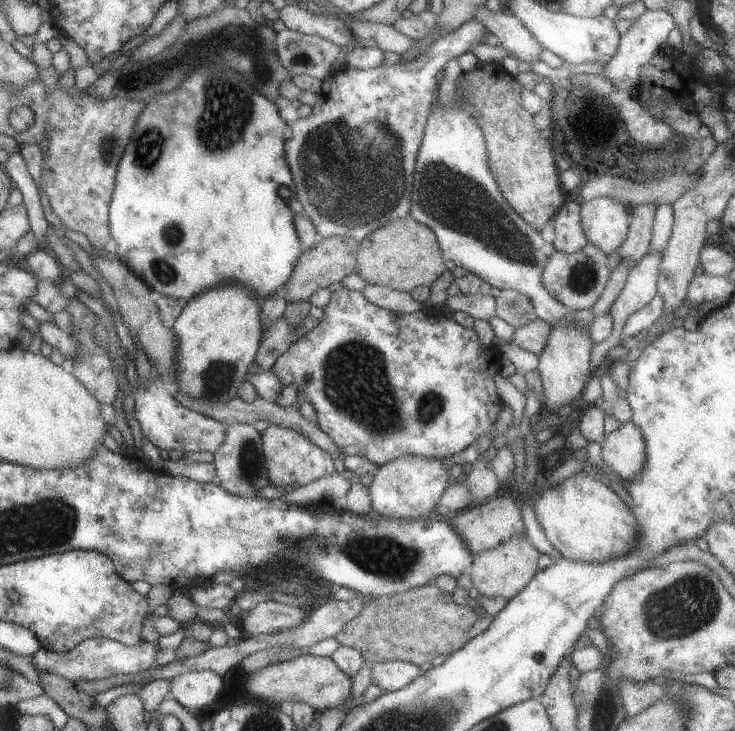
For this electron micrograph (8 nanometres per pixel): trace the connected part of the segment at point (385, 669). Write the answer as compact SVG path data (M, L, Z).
M386 661L369 665L372 685L378 686L383 692L398 690L422 674L419 666L406 661Z

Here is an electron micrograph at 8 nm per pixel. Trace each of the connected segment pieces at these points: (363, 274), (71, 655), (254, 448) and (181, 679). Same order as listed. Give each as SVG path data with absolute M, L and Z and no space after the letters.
M409 217L377 229L359 243L354 254L354 270L364 282L398 292L410 293L420 286L430 287L447 270L433 231Z
M88 638L65 653L40 648L30 660L38 673L50 673L74 683L76 680L96 680L96 678L108 678L118 674L147 671L153 666L158 650L160 650L158 640L153 642L142 640L136 646L125 646L122 642L106 638Z
M232 424L227 427L226 440L222 448L214 452L216 482L222 490L242 498L261 498L258 492L270 485L266 471L265 459L262 455L261 434L250 424Z
M206 669L188 671L171 679L169 696L187 709L199 710L210 706L223 688L223 676Z

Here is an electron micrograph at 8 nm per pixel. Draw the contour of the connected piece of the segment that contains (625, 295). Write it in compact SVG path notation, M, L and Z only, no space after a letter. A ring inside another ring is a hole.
M648 252L644 258L638 263L635 264L629 275L627 276L625 287L622 289L622 292L618 295L618 298L614 301L612 305L610 316L613 320L613 329L611 335L602 342L598 344L594 343L591 355L589 358L591 366L591 374L602 364L602 362L608 362L608 350L610 348L617 346L620 343L620 338L624 336L624 328L627 320L635 313L640 311L642 308L646 307L647 304L657 295L657 280L658 280L658 271L660 259L662 252Z

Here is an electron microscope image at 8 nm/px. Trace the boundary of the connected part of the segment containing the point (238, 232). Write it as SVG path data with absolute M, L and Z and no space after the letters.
M200 65L192 70L186 78L174 89L153 96L140 111L132 129L128 144L120 157L116 169L113 196L110 200L108 224L110 230L111 247L114 254L124 262L132 274L136 274L142 282L146 282L152 291L162 294L172 300L190 302L198 294L218 286L242 286L246 292L252 294L256 302L263 303L268 296L276 294L286 285L296 262L302 255L301 244L294 228L294 214L290 210L290 202L280 196L280 188L285 186L294 192L294 178L290 174L288 161L285 157L285 142L289 134L289 126L280 117L278 106L260 94L244 78L242 73L226 65Z

